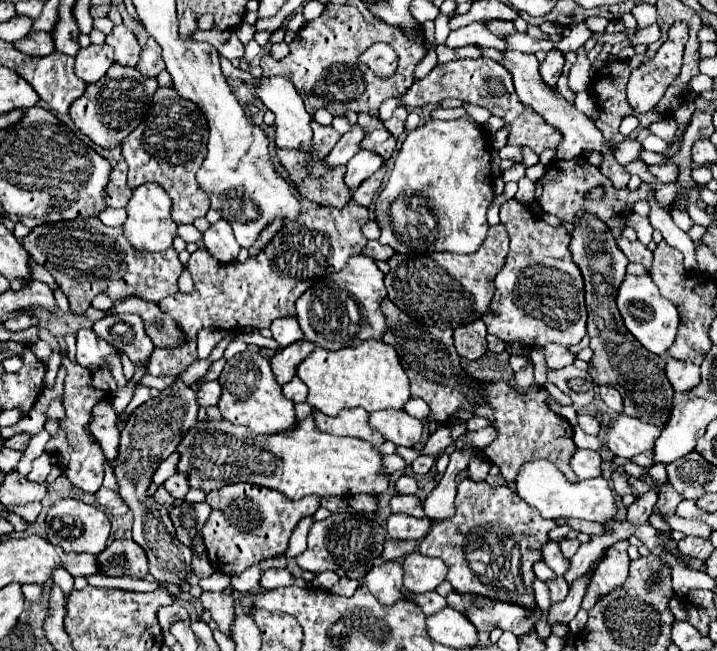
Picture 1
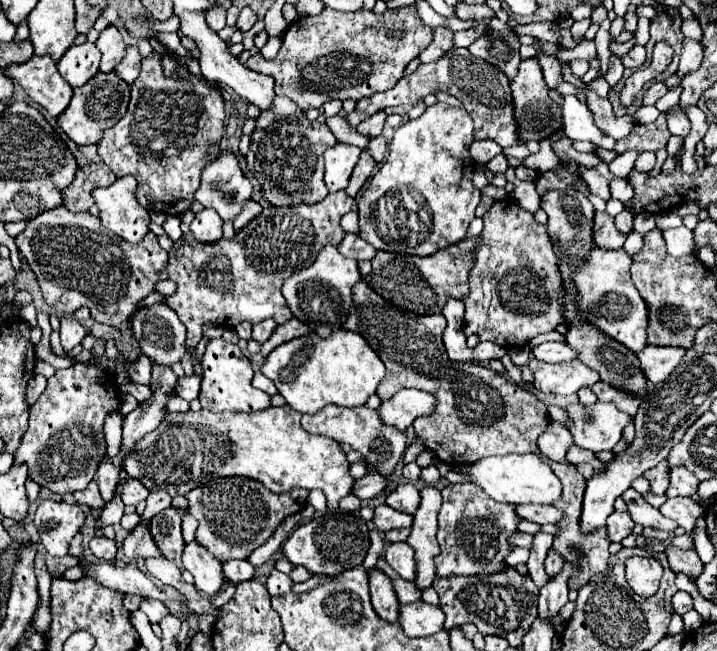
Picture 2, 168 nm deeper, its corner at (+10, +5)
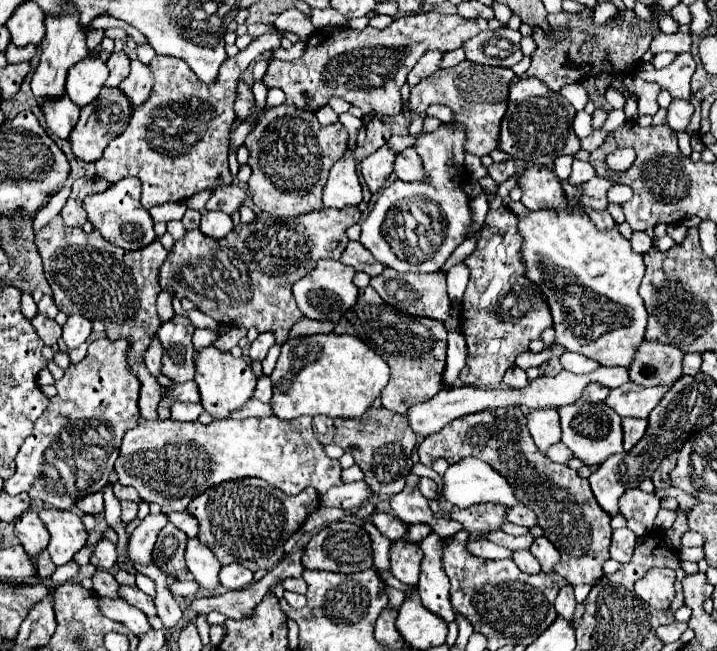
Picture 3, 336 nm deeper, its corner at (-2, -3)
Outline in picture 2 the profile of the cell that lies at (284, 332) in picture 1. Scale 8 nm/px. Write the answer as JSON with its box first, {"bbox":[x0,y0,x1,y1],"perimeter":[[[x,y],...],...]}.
{"bbox":[252,320,276,344],"perimeter":[[[262,320],[262,322],[258,322],[256,326],[252,326],[252,340],[264,344],[268,340],[268,336],[274,332],[274,328],[276,328],[274,320]]]}

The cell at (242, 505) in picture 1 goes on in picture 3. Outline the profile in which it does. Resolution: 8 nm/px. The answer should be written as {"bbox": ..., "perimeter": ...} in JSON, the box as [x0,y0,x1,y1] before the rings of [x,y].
{"bbox":[188,478,320,572],"perimeter":[[[260,478],[230,480],[208,488],[196,496],[188,512],[200,522],[200,542],[208,546],[220,564],[238,562],[252,572],[266,568],[272,570],[284,556],[284,542],[302,528],[304,520],[320,506],[320,496],[314,488],[306,488],[298,496],[286,496],[278,488]]]}

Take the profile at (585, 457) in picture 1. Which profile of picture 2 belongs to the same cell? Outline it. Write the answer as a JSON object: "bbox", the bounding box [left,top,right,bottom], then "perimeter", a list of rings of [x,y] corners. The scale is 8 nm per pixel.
{"bbox":[536,422,572,462],"perimeter":[[[548,422],[546,430],[536,440],[540,452],[556,462],[566,462],[566,450],[572,446],[572,436],[558,422]]]}

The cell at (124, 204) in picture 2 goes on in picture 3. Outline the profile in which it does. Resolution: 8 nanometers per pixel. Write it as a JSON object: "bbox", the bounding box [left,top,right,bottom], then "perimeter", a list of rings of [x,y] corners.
{"bbox":[84,178,156,250],"perimeter":[[[122,178],[120,182],[112,184],[106,192],[86,196],[84,210],[88,212],[88,220],[94,224],[94,228],[100,230],[108,242],[114,242],[124,250],[144,248],[156,238],[154,220],[148,214],[148,210],[144,210],[144,206],[140,204],[140,180],[136,178]]]}

